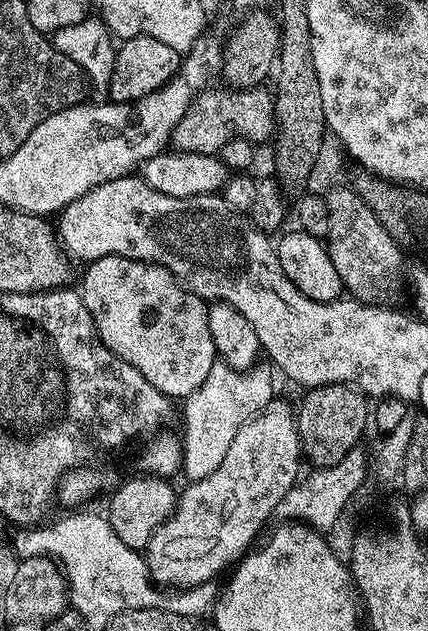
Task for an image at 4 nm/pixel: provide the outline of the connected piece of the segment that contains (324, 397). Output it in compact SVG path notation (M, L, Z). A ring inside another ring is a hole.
M350 384L342 385L316 385L308 388L303 397L303 402L297 405L297 420L299 422L299 441L301 453L304 458L312 461L312 466L329 468L341 462L345 455L360 444L363 440L363 432L369 425L369 401L358 388Z

